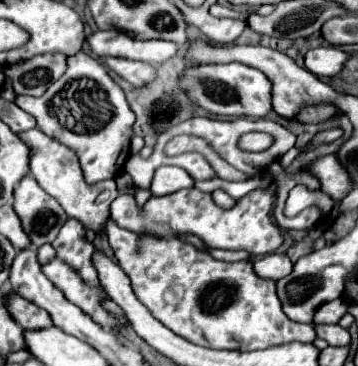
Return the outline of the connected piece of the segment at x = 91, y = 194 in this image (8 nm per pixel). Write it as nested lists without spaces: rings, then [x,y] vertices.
[[[39,129],[21,131],[17,135],[31,149],[31,175],[41,185],[41,189],[47,191],[49,195],[53,195],[53,199],[63,207],[63,211],[69,217],[75,217],[77,221],[81,221],[87,229],[93,229],[95,233],[103,231],[105,221],[109,219],[109,205],[119,195],[115,181],[109,179],[109,181],[103,181],[103,183],[87,185],[85,179],[83,179],[83,173],[81,173],[75,151],[71,151],[63,143],[57,143],[55,139],[47,137]]]

